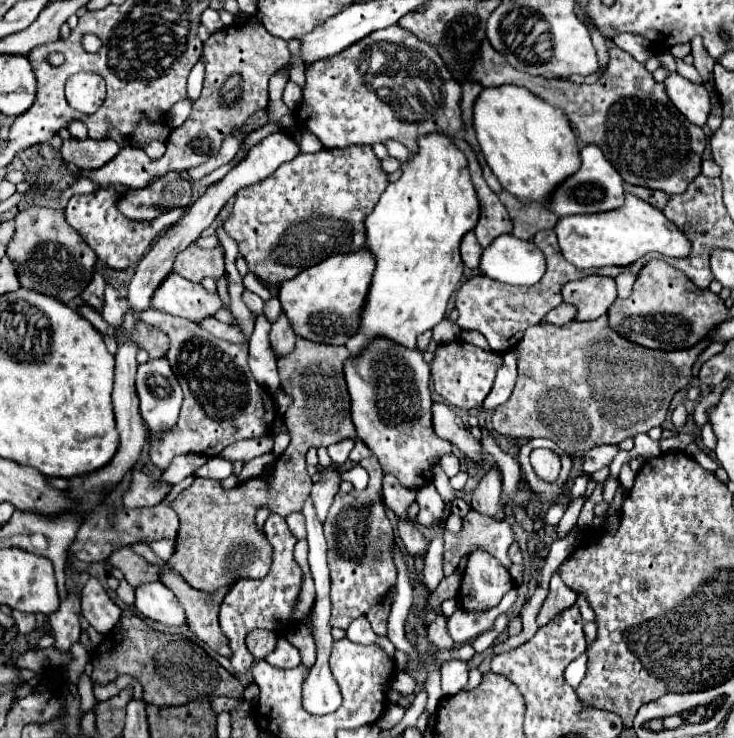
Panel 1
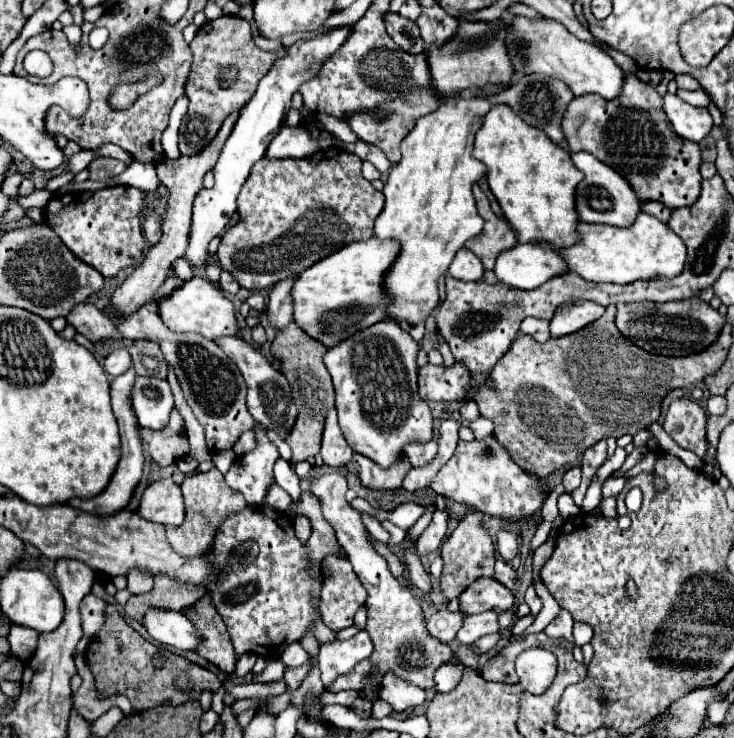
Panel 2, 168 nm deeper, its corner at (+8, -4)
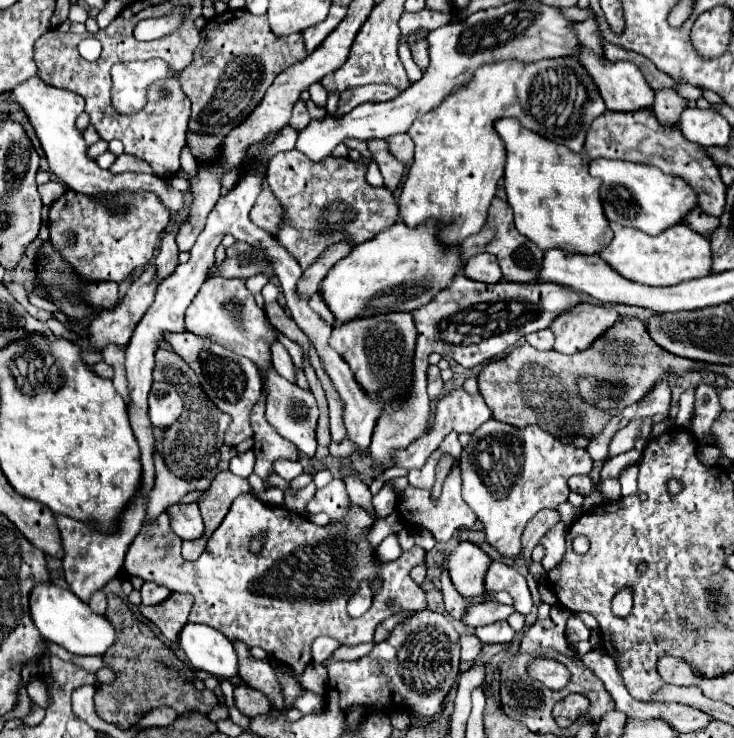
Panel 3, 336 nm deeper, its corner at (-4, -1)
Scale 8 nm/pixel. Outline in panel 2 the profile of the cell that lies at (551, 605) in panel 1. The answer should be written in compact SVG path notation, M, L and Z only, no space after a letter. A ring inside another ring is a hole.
M562 609L562 613L546 627L546 635L550 635L550 637L558 637L558 639L566 639L566 641L570 641L572 643L572 625L574 625L574 621L572 621L572 615L566 611L566 609Z

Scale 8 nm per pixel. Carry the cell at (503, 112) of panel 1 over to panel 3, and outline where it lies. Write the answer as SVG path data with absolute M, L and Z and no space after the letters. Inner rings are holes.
M500 118L494 122L494 130L502 138L506 146L506 172L504 186L508 194L508 204L514 210L514 222L520 234L536 242L542 250L560 248L568 254L596 254L612 240L612 230L608 228L608 220L604 218L604 210L600 206L600 180L588 174L588 160L584 154L568 150L564 144L556 144L528 128L524 128L516 118Z

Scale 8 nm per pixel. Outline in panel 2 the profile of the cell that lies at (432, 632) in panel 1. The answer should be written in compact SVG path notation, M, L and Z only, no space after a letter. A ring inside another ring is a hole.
M440 609L428 619L428 633L442 643L450 643L456 637L456 633L460 631L464 617L466 617L466 613L462 613L462 611L452 613L448 609Z

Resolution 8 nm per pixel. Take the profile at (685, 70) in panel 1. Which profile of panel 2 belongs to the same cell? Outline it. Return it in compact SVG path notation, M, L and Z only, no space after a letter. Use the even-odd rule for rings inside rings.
M680 89L678 97L684 99L686 103L694 105L694 107L708 107L710 105L710 97L702 89L698 89L698 91L684 91L684 89Z

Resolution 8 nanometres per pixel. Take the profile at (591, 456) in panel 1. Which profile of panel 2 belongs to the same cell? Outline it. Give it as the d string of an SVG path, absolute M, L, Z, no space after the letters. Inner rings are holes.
M578 467L568 469L568 471L564 473L562 485L564 485L564 491L566 491L566 493L572 493L572 491L580 485L580 469L578 469Z

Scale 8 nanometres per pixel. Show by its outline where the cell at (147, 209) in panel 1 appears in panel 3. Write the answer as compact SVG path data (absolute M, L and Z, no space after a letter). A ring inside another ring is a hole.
M164 234L160 248L158 248L158 256L156 256L156 266L158 266L158 274L162 280L170 276L172 270L178 266L178 250L174 242L174 234Z

